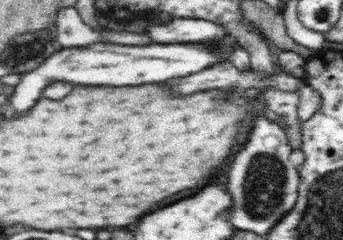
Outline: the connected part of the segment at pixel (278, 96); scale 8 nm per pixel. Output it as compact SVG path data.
M270 87L263 90L263 96L266 99L267 106L278 116L279 125L285 130L292 150L296 150L299 146L298 126L301 124L297 114L298 89L294 92L286 92Z

